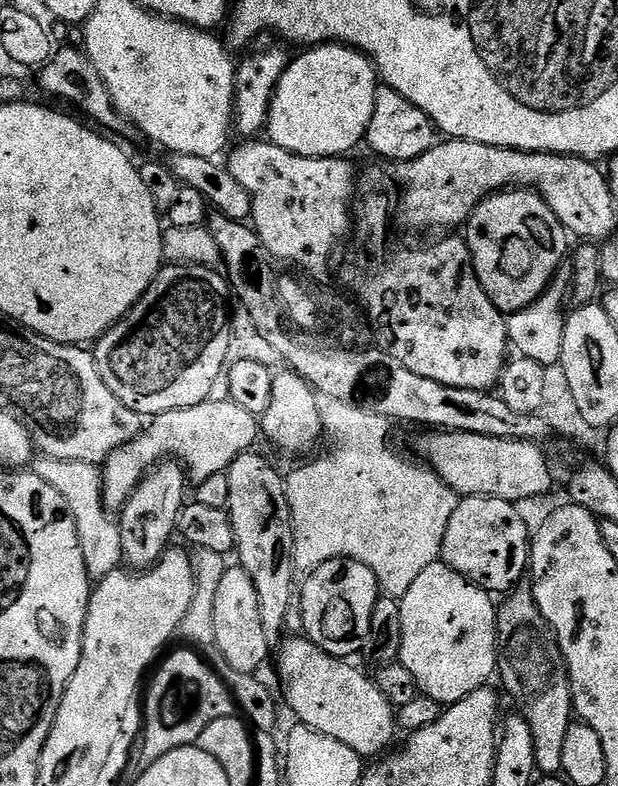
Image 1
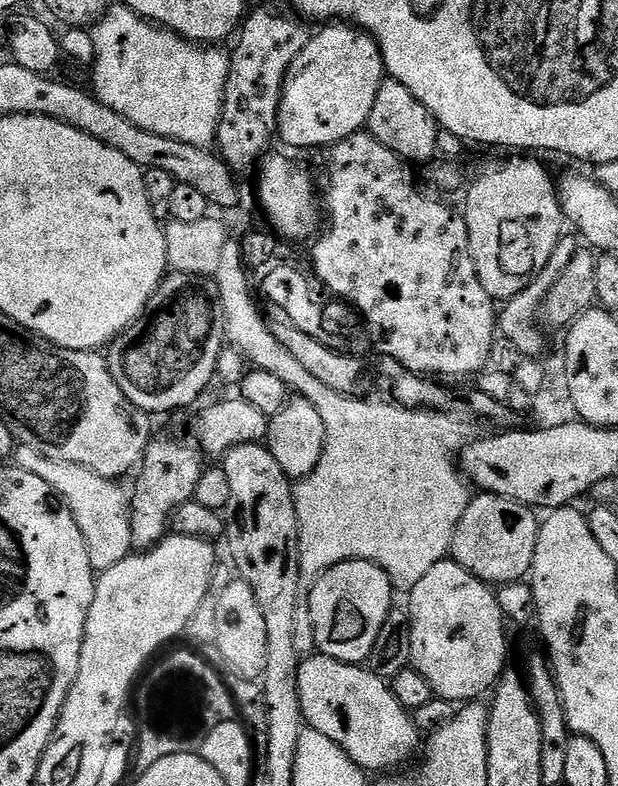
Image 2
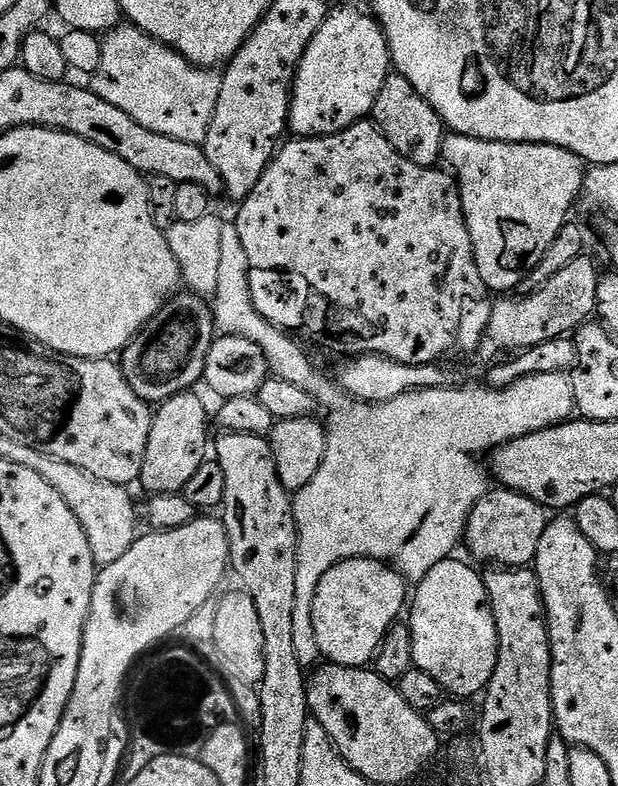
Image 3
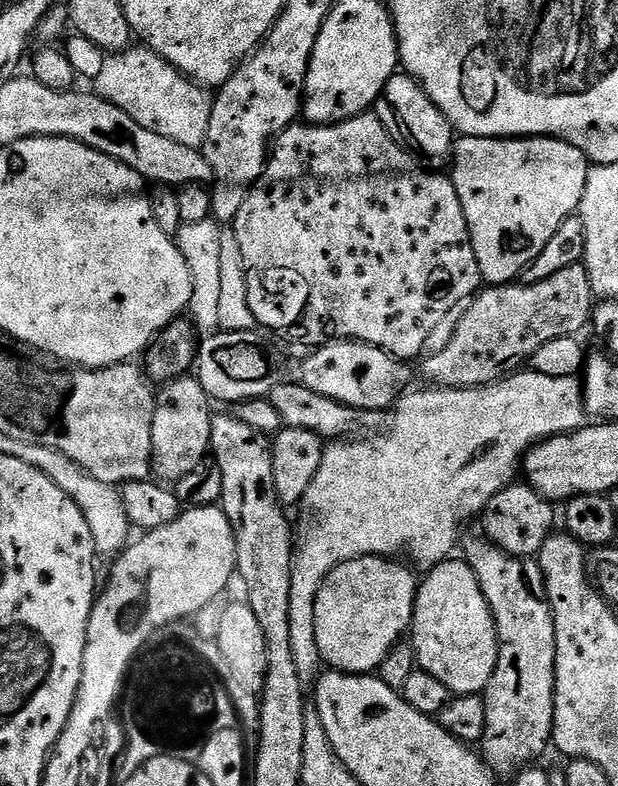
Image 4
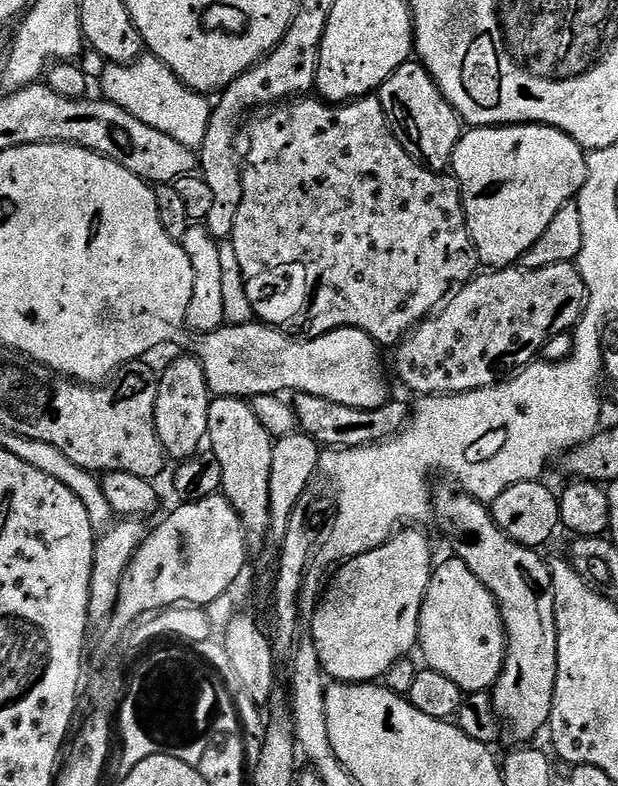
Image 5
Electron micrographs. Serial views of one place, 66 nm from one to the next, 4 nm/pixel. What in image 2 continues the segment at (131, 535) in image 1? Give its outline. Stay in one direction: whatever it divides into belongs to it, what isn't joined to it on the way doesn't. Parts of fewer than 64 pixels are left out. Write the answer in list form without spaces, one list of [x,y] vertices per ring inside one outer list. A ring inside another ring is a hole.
[[[160,436],[148,441],[148,449],[144,452],[144,458],[138,465],[136,476],[136,489],[130,492],[130,534],[132,546],[136,550],[147,550],[160,543],[170,532],[170,519],[178,506],[189,503],[192,500],[194,490],[198,486],[198,478],[204,473],[205,465],[200,464],[202,453],[195,443],[187,444],[184,440],[175,440],[172,436]]]

